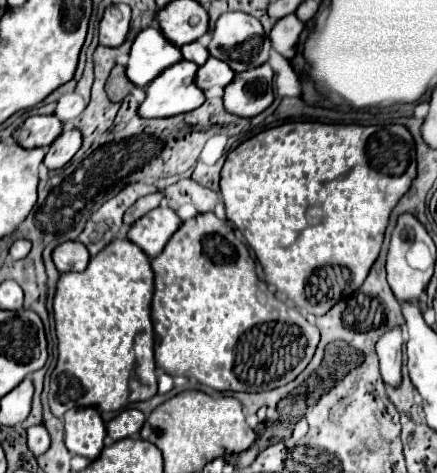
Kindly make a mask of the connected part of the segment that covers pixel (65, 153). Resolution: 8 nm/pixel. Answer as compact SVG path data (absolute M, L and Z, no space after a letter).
M78 129L64 131L46 151L46 157L44 157L46 169L54 171L54 169L64 167L76 155L80 145L82 145L82 135Z

